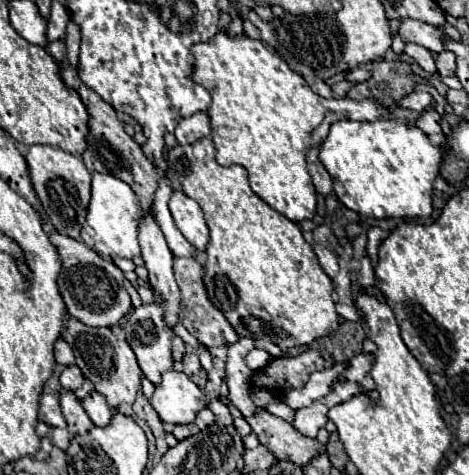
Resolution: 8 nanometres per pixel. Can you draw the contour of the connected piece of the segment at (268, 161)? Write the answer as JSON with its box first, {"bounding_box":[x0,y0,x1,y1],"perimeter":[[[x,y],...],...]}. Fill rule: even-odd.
{"bounding_box":[192,31,384,223],"perimeter":[[[220,31],[210,41],[192,45],[192,55],[196,59],[192,77],[212,95],[208,115],[212,125],[212,139],[216,143],[216,161],[220,165],[242,165],[250,175],[252,191],[286,219],[294,223],[312,219],[316,213],[316,189],[306,167],[306,153],[316,147],[318,137],[314,137],[314,131],[320,129],[328,115],[332,115],[332,119],[336,117],[336,121],[376,121],[384,115],[384,109],[376,101],[352,101],[348,97],[324,99],[312,93],[306,81],[296,71],[292,71],[278,53],[272,53],[262,41],[254,41],[246,35],[232,39],[226,35],[226,31]]]}

